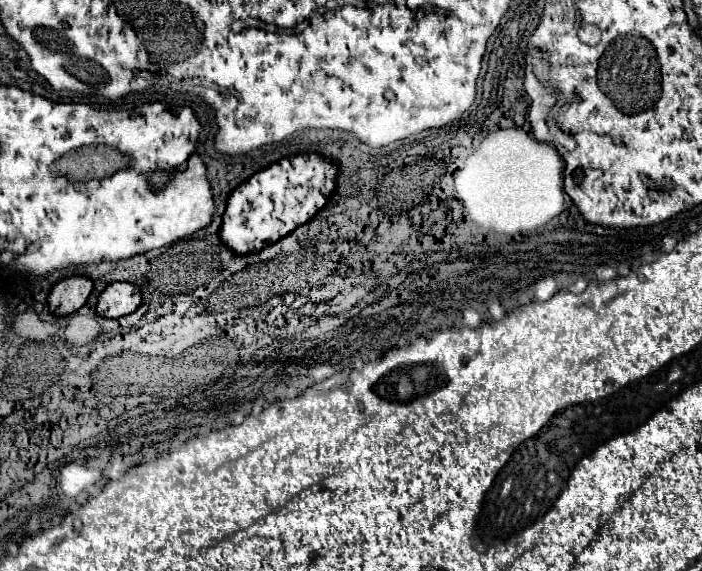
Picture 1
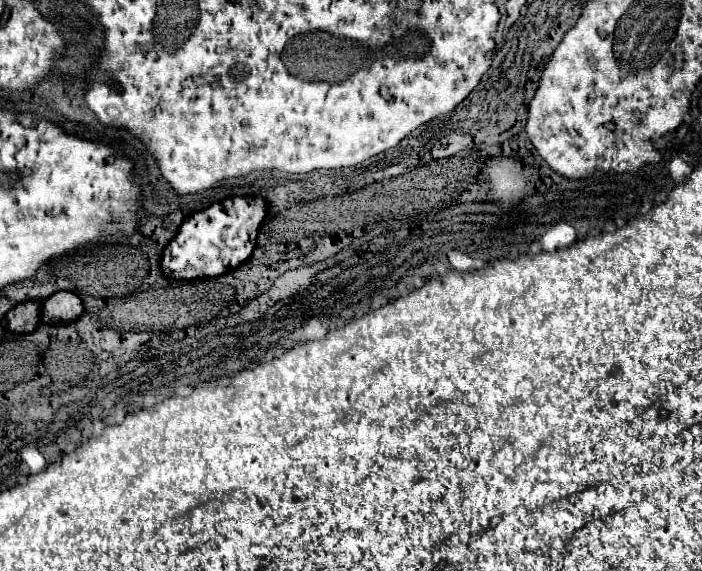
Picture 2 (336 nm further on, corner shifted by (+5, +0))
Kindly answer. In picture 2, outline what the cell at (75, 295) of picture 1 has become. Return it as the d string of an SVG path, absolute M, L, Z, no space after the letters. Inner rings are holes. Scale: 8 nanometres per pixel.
M22 302L6 314L6 330L16 334L28 334L40 322L40 302Z

